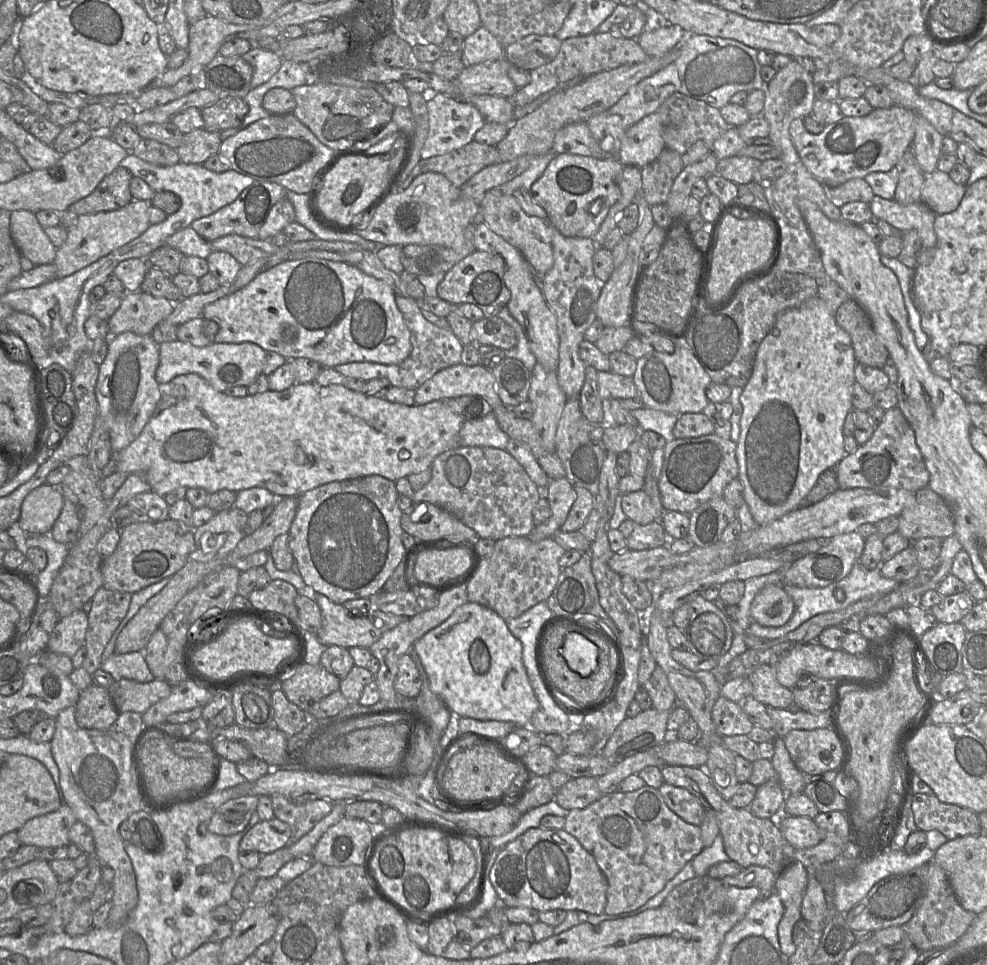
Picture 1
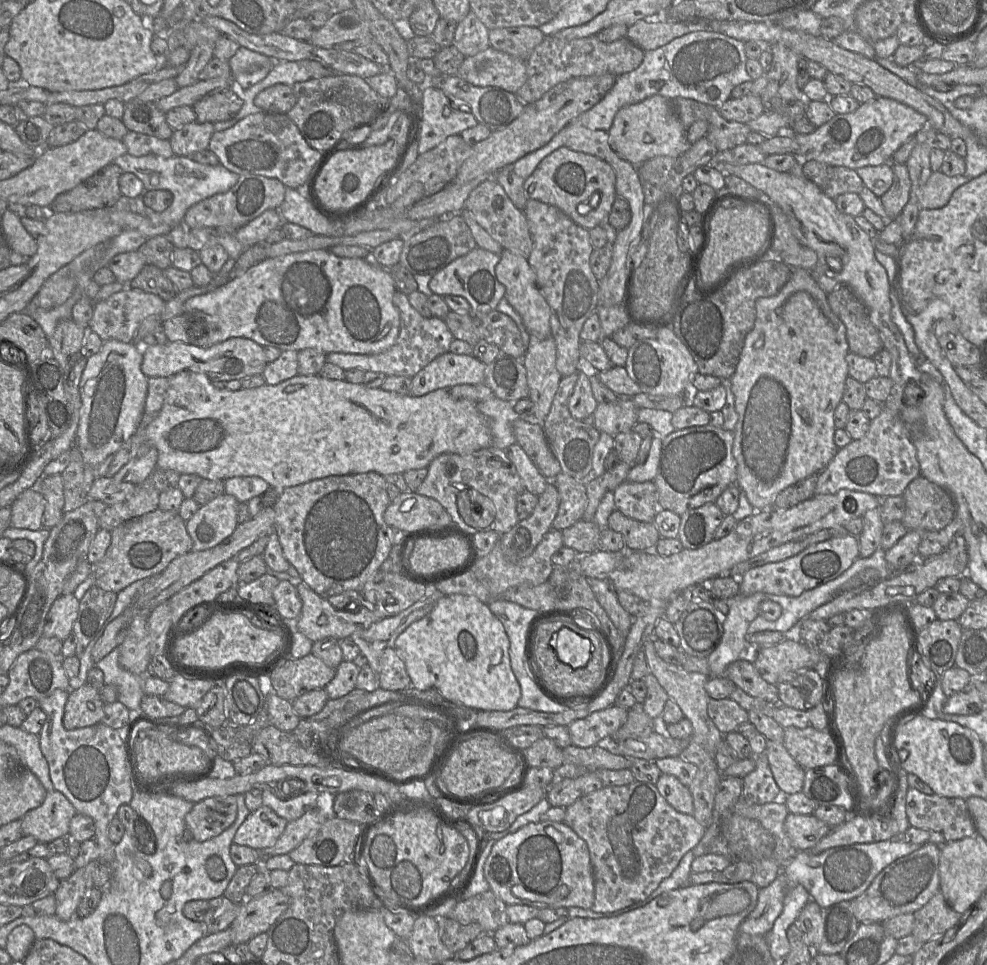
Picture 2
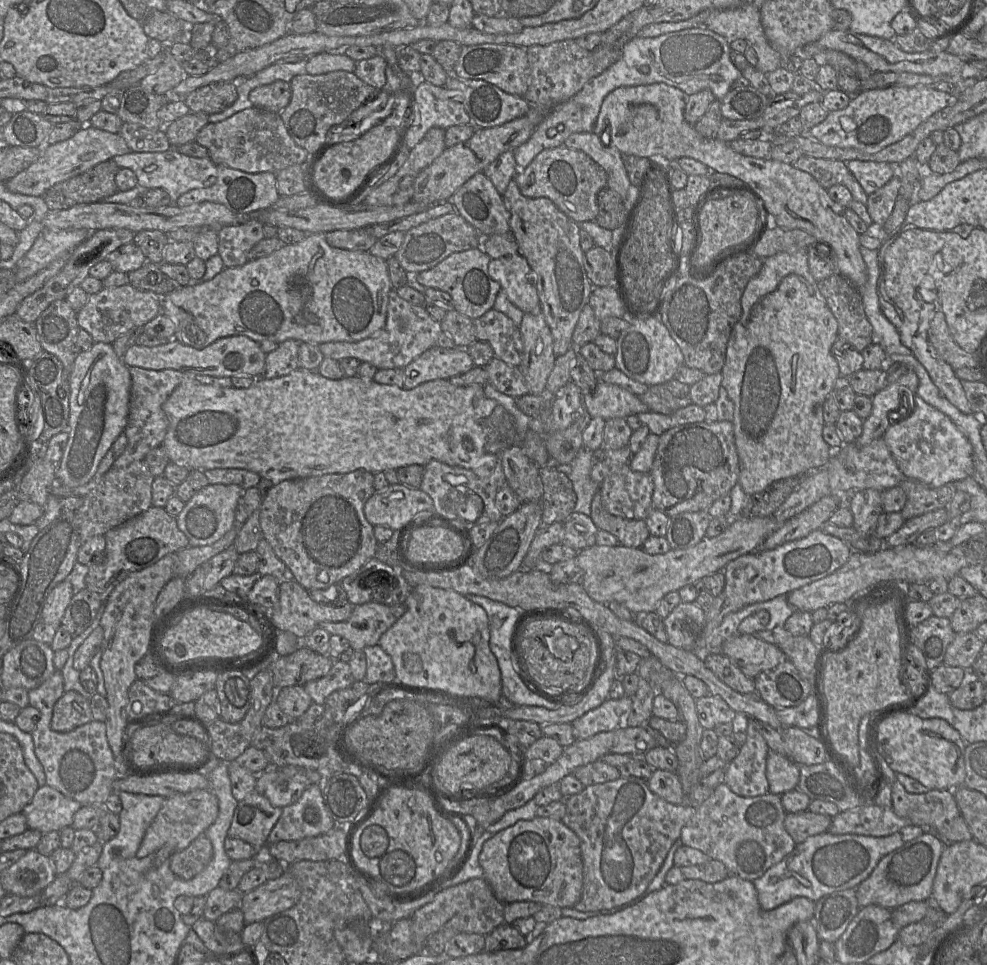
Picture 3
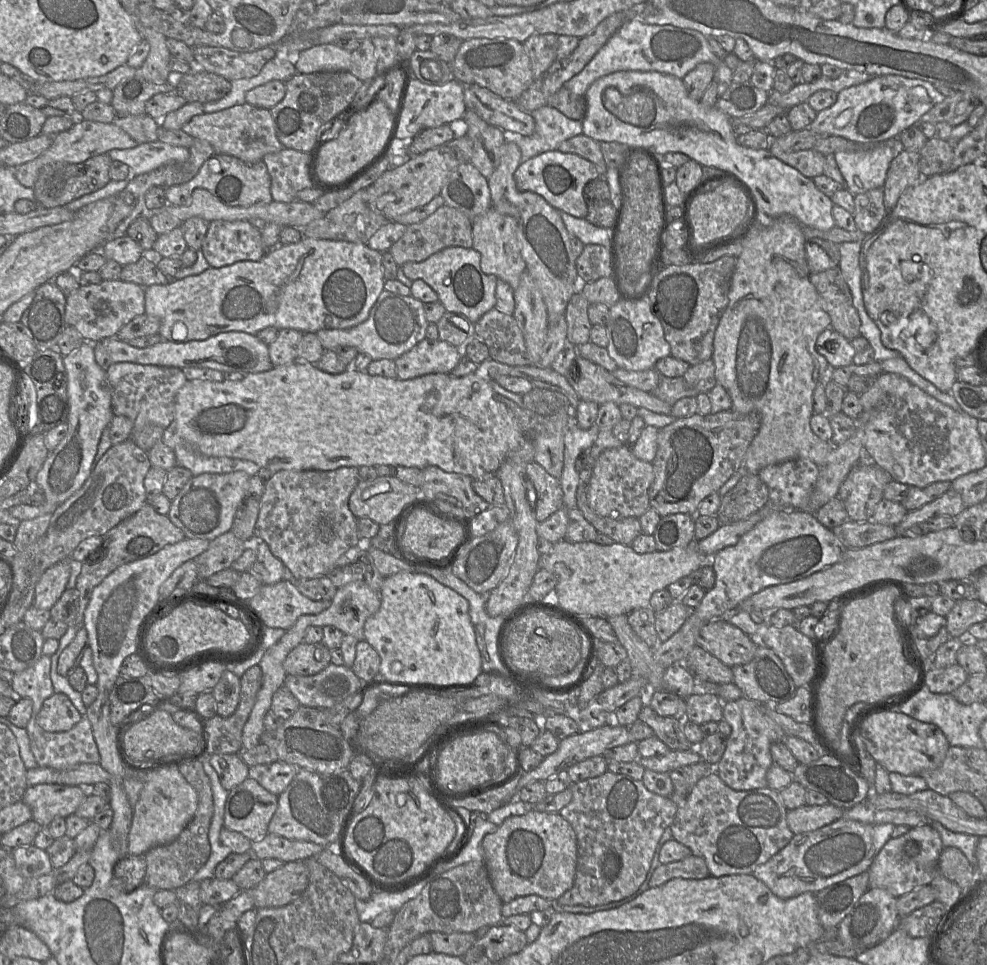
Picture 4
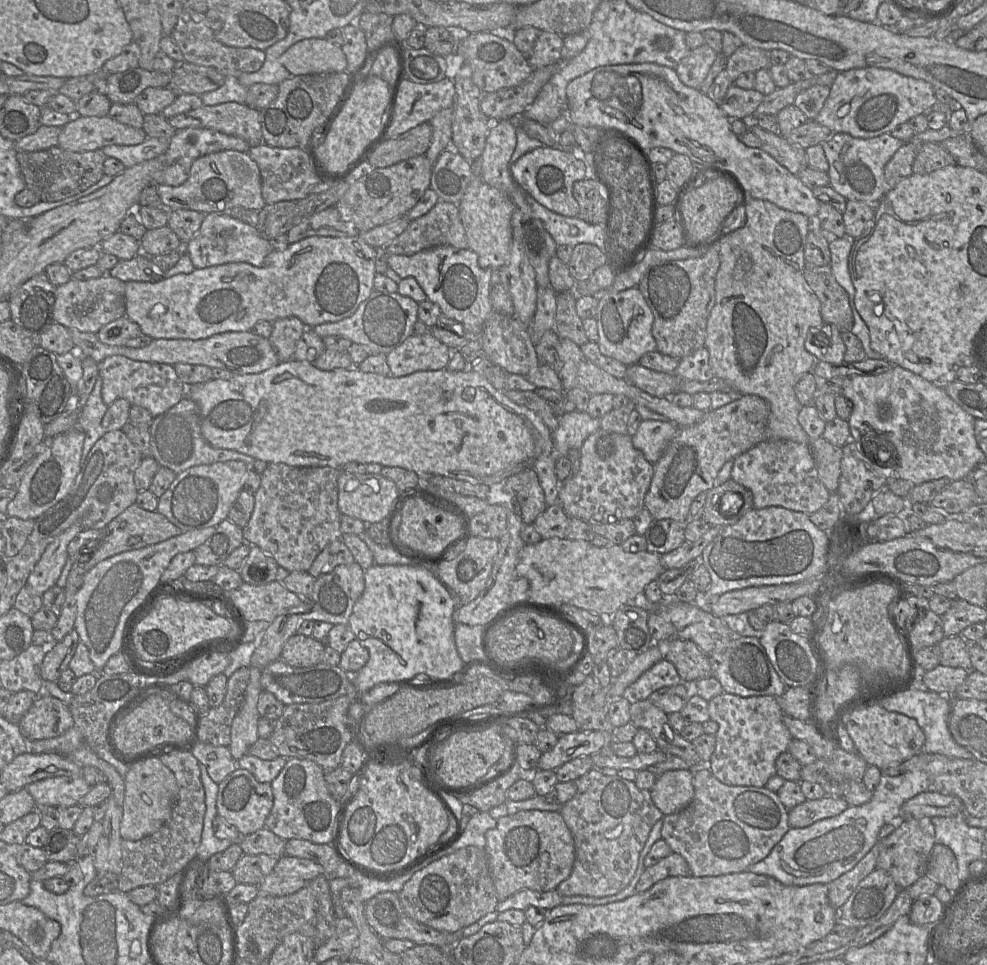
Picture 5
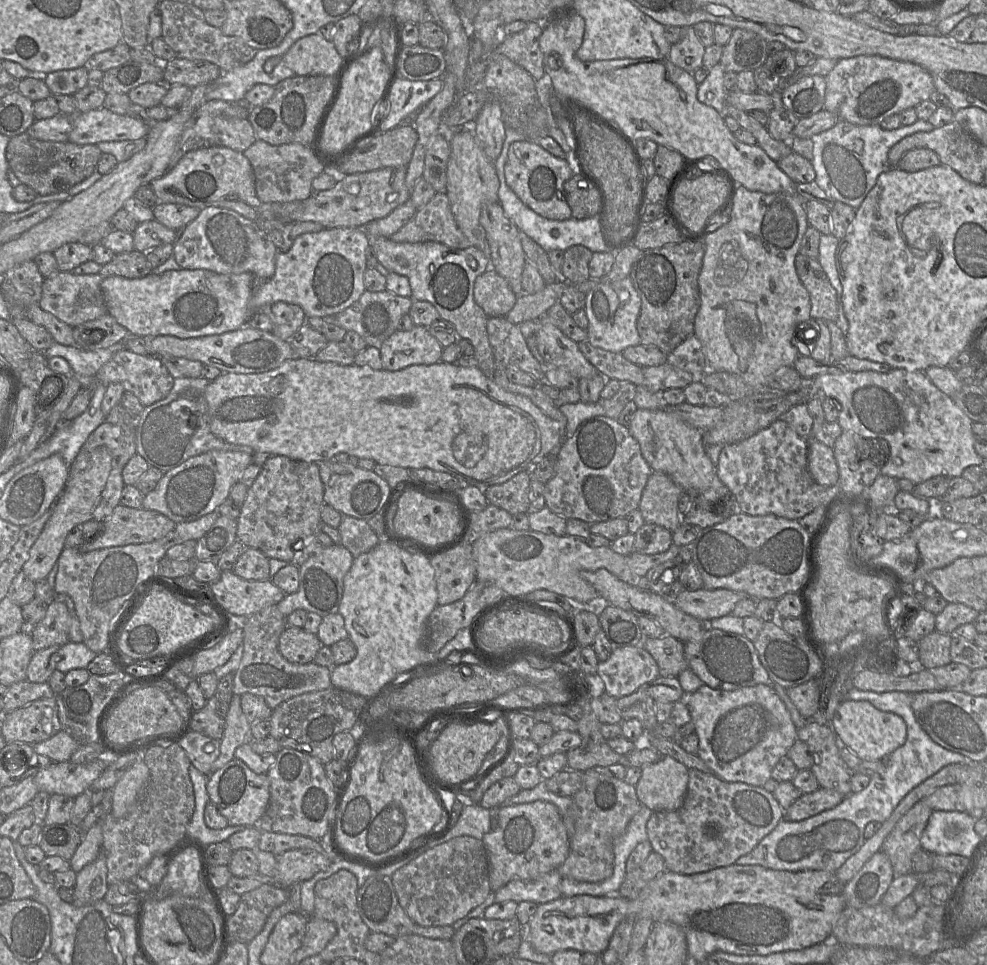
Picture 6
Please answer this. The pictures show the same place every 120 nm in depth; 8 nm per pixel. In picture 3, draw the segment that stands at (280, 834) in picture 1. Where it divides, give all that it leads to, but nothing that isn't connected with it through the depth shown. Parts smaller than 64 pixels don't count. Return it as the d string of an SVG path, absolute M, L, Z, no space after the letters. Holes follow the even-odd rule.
M254 791L238 801L228 837L241 839L256 849L263 848L281 813L282 808L274 807L266 797Z

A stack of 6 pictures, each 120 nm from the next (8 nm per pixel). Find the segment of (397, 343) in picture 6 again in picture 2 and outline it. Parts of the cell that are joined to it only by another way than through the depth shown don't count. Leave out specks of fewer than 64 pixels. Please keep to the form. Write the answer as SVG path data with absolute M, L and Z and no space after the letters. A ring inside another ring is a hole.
M444 353L411 378L409 396L420 397L455 385L484 383L485 368L473 355Z

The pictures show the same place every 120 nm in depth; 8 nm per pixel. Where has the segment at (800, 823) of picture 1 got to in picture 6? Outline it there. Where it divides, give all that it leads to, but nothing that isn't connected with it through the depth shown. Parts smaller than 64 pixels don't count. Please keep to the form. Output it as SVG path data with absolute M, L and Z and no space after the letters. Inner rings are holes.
M819 787L816 791L802 794L786 811L785 818L802 821L839 805L844 796L834 790Z

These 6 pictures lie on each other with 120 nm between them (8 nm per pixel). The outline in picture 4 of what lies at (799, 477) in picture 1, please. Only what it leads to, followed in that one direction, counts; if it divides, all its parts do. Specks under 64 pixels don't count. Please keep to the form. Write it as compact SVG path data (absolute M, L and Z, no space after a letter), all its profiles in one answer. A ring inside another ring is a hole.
M788 215L761 218L740 241L742 252L737 257L731 278L729 303L714 335L712 360L717 383L729 393L733 410L744 414L757 413L761 419L760 428L745 454L745 473L757 474L766 466L799 458L810 459L821 468L833 449L831 443L820 439L810 426L814 414L814 390L818 383L826 385L832 369L816 349L818 336L831 327L831 318L809 278L802 226L796 218Z

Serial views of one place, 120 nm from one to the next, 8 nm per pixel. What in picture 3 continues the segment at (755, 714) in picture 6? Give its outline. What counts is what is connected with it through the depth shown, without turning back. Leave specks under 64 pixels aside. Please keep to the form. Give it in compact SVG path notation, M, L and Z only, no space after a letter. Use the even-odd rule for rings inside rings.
M744 717L742 728L746 732L746 741L741 745L739 754L728 762L724 774L725 783L737 795L744 797L756 797L764 795L769 791L769 783L766 776L767 756L769 746L756 727L756 721L750 717Z

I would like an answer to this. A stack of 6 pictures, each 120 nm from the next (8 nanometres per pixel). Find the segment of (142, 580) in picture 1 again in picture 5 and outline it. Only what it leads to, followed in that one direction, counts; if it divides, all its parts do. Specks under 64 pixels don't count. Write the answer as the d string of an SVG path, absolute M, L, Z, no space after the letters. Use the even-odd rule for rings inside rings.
M135 503L115 517L102 530L100 538L87 542L75 556L72 568L67 578L66 586L64 588L65 599L58 616L58 621L56 626L50 631L53 638L56 641L60 641L74 630L77 611L76 593L83 584L85 574L96 564L122 552L157 544L169 538L178 536L181 533L181 529L171 523L162 514L144 510Z

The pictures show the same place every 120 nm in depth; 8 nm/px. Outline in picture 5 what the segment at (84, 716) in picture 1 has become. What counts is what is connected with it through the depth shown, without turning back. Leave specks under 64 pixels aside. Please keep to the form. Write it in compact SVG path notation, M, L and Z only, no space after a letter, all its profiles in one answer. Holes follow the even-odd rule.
M48 694L39 695L18 724L26 740L55 738L73 725L68 706Z

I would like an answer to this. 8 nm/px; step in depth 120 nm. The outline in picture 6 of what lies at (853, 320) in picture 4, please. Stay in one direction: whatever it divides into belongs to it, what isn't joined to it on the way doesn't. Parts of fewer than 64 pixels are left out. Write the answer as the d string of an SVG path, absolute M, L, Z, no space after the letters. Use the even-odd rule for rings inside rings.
M798 253L795 268L810 296L811 319L835 322L838 317L837 293L821 264L817 259Z

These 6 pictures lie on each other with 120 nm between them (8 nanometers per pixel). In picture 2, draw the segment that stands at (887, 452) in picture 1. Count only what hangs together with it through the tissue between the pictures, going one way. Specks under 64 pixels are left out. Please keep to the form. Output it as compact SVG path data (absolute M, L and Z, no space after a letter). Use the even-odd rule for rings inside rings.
M883 407L881 413L870 421L866 435L840 448L826 468L818 473L815 495L849 489L879 498L899 496L920 475L920 464L909 426L903 422L898 411Z

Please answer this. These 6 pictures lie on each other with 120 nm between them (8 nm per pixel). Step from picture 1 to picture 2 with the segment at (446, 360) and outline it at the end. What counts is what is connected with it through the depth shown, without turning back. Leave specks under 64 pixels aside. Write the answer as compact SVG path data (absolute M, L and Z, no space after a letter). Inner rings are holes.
M396 291L393 304L399 311L400 327L395 343L379 354L351 354L332 352L326 355L330 362L343 370L361 369L363 371L382 372L386 376L405 376L412 378L438 356L450 352L450 344L454 339L445 321L441 318L423 317L409 303L408 296Z

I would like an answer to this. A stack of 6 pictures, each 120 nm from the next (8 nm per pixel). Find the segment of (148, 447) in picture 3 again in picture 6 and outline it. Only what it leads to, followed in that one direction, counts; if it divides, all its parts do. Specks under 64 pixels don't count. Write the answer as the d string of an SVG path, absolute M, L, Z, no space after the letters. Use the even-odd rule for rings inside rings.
M127 349L117 352L97 372L96 379L105 387L120 383L125 391L133 393L146 407L164 399L171 391L174 377L170 374L160 357L139 355Z

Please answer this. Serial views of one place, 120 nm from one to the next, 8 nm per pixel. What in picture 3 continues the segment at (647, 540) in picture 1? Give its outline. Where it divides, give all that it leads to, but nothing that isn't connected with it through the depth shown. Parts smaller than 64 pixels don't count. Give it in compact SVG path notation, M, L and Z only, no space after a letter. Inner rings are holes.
M600 492L593 497L589 517L598 528L614 535L619 544L641 548L650 536L645 520L626 519L608 513L602 506Z

